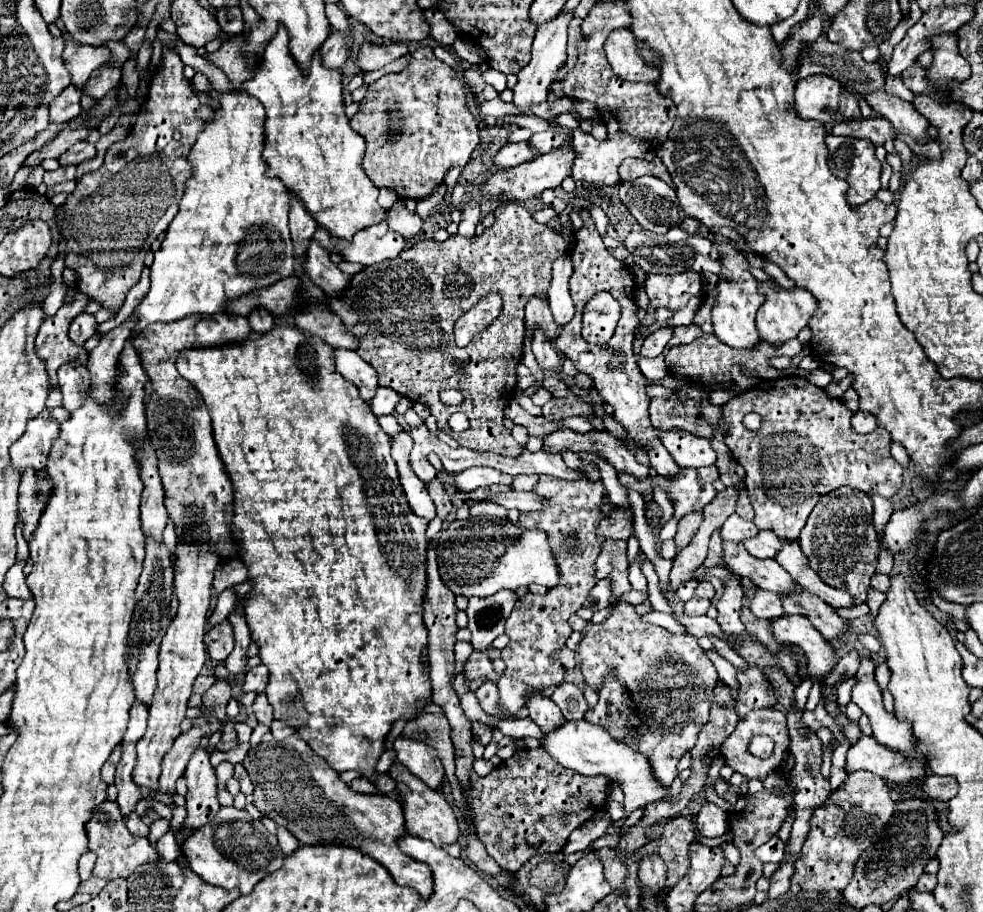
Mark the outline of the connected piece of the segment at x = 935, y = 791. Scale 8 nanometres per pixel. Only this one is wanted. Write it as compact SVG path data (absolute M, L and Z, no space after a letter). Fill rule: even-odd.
M930 775L922 789L932 797L938 797L940 801L950 801L950 797L956 797L958 793L958 781L954 781L954 777Z

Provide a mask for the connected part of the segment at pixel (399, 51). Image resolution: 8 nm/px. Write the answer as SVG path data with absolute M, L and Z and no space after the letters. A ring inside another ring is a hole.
M364 41L360 45L360 53L356 59L356 65L360 67L360 71L372 71L372 69L380 69L392 61L396 61L398 57L408 53L408 45L406 43L386 43L386 45L372 45L368 41Z

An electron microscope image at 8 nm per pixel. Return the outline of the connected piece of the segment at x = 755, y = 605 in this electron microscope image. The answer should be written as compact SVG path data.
M756 589L756 595L752 599L750 609L758 619L770 619L772 621L774 617L784 615L782 601L780 601L778 593L770 593L770 591L762 591L762 589Z

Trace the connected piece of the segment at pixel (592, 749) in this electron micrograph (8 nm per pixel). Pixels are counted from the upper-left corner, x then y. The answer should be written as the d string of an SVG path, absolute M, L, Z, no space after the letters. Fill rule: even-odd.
M566 721L560 729L544 737L542 747L564 767L574 769L582 775L606 775L612 783L618 783L624 793L624 809L630 815L638 807L646 807L654 801L670 801L670 789L662 787L650 769L650 761L638 751L632 751L622 741L610 737L610 733L588 721Z

